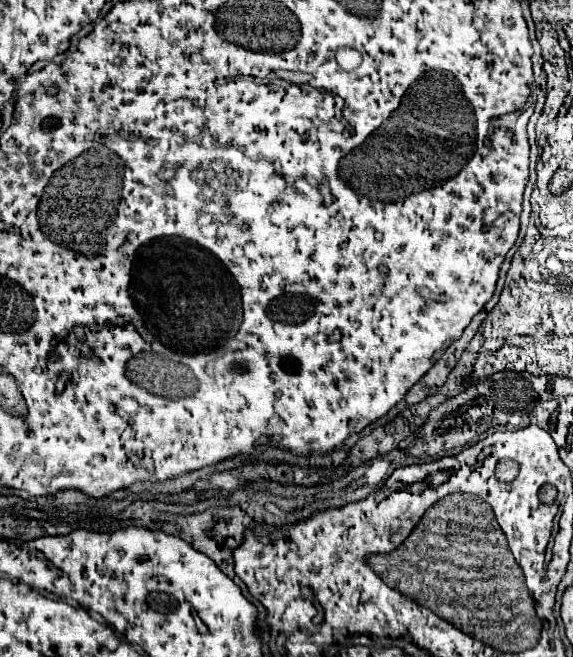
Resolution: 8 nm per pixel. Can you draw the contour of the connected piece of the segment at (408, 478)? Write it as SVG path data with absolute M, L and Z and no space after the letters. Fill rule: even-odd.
M423 465L401 467L399 471L395 471L395 477L391 477L391 481L401 481L405 485L411 485L411 481L419 483L419 481L423 481Z

